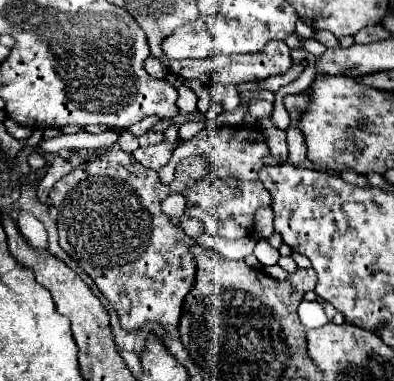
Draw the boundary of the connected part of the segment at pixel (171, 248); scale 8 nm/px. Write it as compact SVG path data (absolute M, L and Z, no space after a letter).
M109 150L95 160L81 162L51 188L49 202L59 210L61 248L113 304L125 330L135 330L145 322L179 324L183 298L195 282L197 264L189 252L195 240L171 224L161 210L161 200L169 194L185 192L213 170L215 164L211 160L191 156L179 162L173 184L165 186L155 170L145 168L131 154Z

